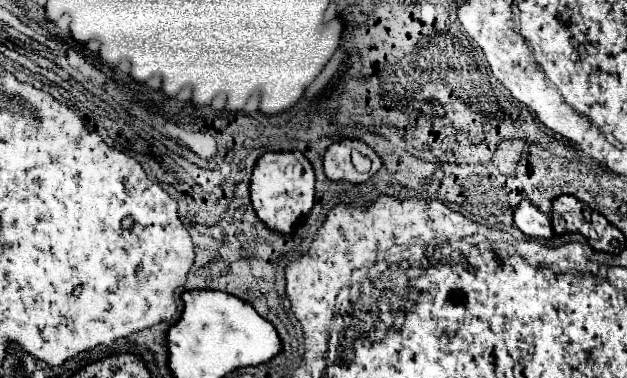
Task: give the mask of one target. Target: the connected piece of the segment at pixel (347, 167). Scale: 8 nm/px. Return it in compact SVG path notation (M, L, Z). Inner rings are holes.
M340 140L340 142L334 142L326 148L326 154L324 154L324 172L330 180L350 180L354 184L362 184L366 182L370 176L374 176L382 166L382 160L376 156L376 152L366 146L362 140ZM358 148L362 154L366 154L370 160L372 160L372 168L368 172L358 172L350 160L350 152Z

